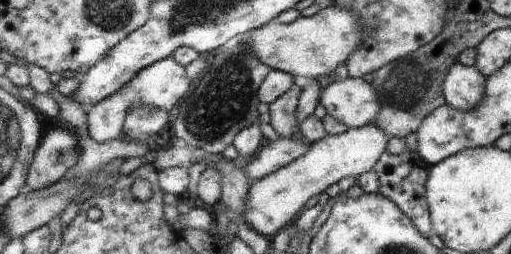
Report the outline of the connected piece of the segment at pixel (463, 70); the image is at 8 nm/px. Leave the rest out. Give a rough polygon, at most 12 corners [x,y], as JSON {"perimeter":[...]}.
{"perimeter":[[457,61],[445,77],[447,104],[459,111],[485,99],[488,77]]}

